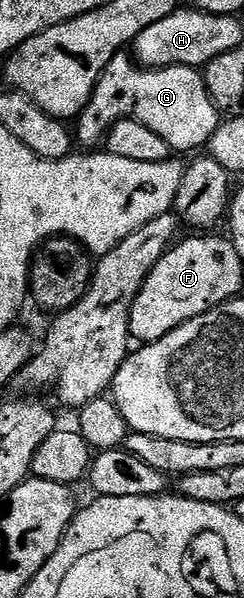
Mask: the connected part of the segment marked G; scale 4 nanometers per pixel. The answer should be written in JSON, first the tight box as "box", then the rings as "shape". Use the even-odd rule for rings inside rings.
{"box":[78,52,221,152],"shape":[[[120,52],[117,56],[113,56],[113,60],[109,60],[105,72],[99,77],[99,82],[96,84],[91,98],[78,116],[78,145],[80,142],[83,145],[80,147],[83,148],[98,147],[95,145],[98,142],[100,145],[113,128],[113,124],[117,124],[122,118],[132,118],[145,124],[145,128],[153,128],[153,132],[157,132],[157,136],[161,136],[161,140],[170,144],[172,151],[195,150],[191,152],[199,152],[202,151],[199,149],[214,136],[215,129],[219,126],[219,118],[221,119],[221,111],[215,107],[215,101],[209,96],[202,73],[196,67],[166,66],[160,70],[148,70],[147,67],[134,61],[130,53]]]}

